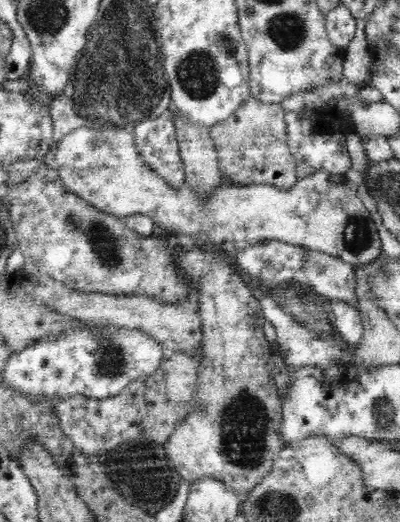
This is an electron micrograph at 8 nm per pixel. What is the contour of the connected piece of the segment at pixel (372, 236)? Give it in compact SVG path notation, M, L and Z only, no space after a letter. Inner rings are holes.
M80 127L76 130L70 132L70 134L64 135L64 138L60 139L60 142L55 148L56 154L53 160L47 165L48 170L63 181L65 189L75 193L78 197L83 198L85 202L89 205L94 206L97 210L116 216L118 218L124 219L128 215L140 214L140 215L150 215L152 221L156 224L156 228L160 227L169 232L172 236L176 235L181 246L193 243L212 243L216 245L216 249L222 249L224 254L230 258L235 258L240 250L245 250L246 248L266 243L269 241L284 242L288 245L304 247L306 250L316 250L322 252L323 254L328 254L329 256L338 258L343 262L350 264L365 265L366 263L372 263L374 260L378 260L382 254L382 242L380 241L380 234L378 232L377 222L372 218L370 213L360 198L356 196L358 185L355 181L345 179L342 175L328 174L326 171L318 171L315 174L309 175L308 177L298 179L296 185L289 190L279 190L274 186L269 185L249 185L249 186L234 186L233 184L225 181L208 198L204 198L204 202L201 202L201 197L186 183L184 188L180 190L173 190L164 179L160 179L158 174L154 173L154 170L150 168L150 165L146 164L146 161L142 160L140 156L140 151L136 148L136 143L134 143L134 133L126 129L91 129L88 127Z

